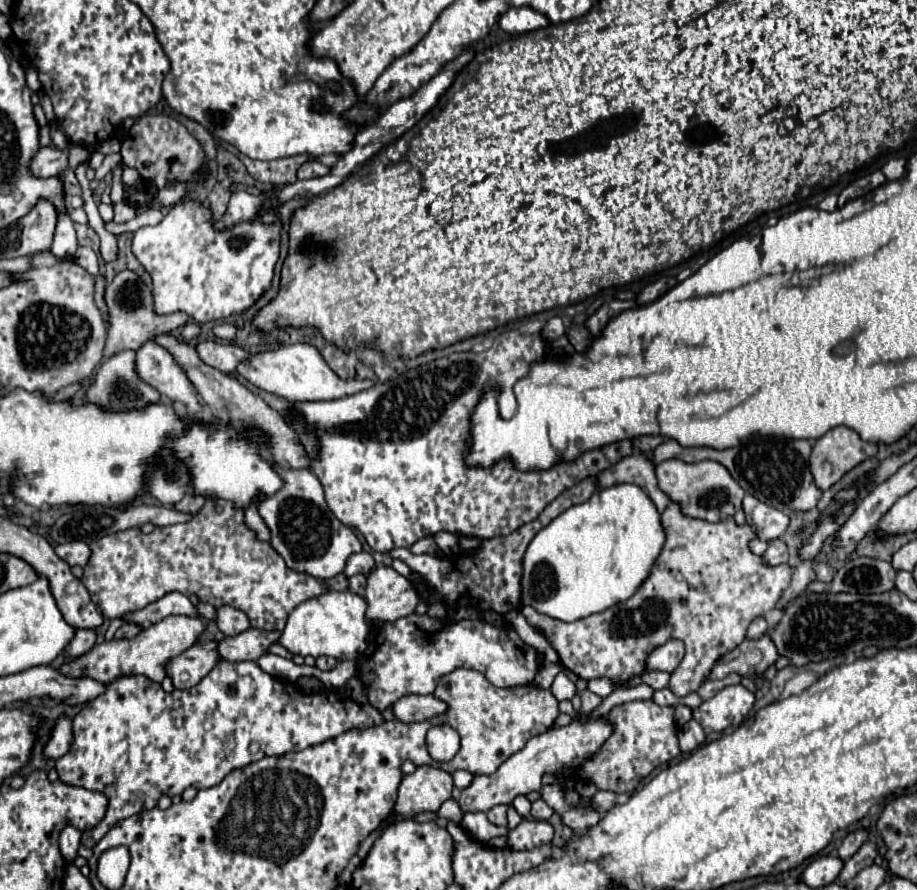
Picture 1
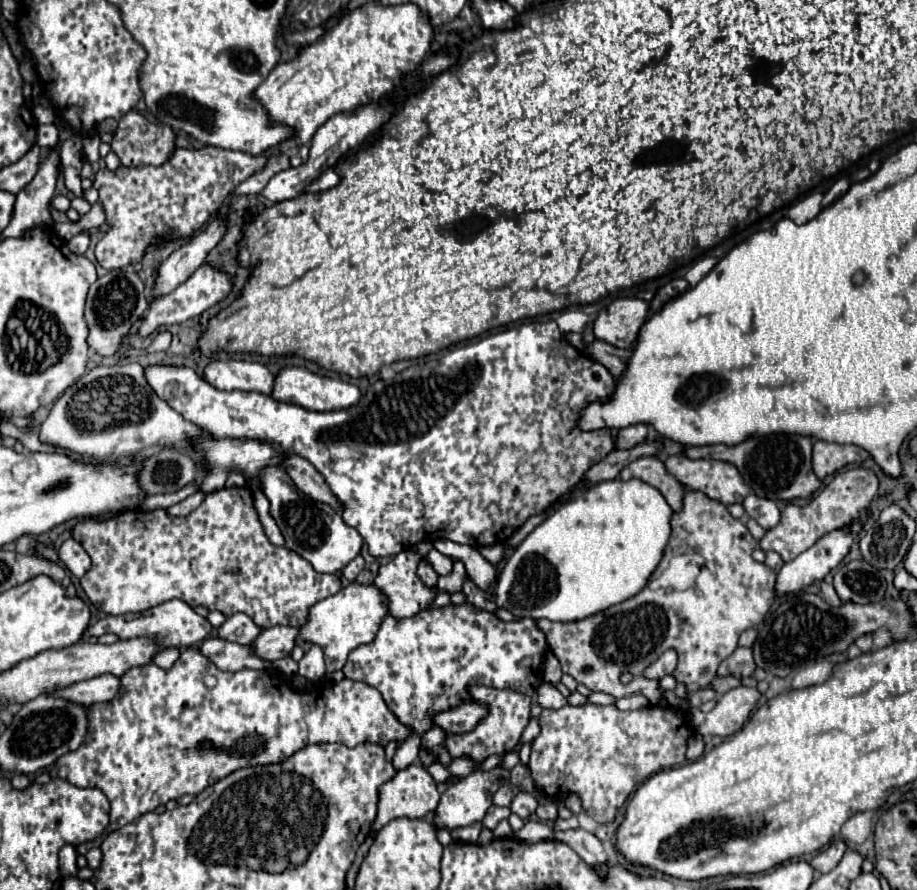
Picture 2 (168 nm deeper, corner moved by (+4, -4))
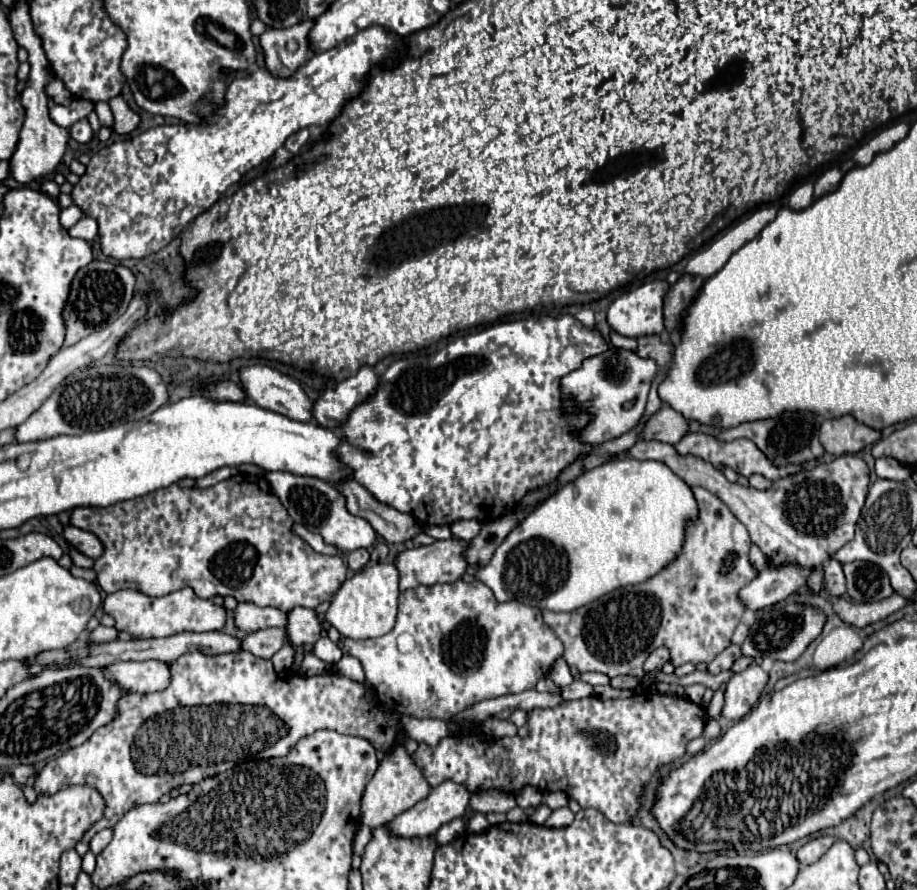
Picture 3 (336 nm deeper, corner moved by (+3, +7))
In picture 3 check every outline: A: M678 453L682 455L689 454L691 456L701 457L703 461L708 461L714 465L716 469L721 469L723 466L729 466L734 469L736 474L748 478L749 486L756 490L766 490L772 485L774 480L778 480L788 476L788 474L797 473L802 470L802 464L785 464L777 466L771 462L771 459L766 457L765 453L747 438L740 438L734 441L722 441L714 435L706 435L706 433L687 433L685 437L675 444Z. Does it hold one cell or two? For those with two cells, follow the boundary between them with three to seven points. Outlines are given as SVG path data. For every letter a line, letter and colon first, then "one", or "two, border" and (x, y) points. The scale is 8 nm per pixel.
A: two, border (747, 477), (753, 472), (757, 472), (773, 481)

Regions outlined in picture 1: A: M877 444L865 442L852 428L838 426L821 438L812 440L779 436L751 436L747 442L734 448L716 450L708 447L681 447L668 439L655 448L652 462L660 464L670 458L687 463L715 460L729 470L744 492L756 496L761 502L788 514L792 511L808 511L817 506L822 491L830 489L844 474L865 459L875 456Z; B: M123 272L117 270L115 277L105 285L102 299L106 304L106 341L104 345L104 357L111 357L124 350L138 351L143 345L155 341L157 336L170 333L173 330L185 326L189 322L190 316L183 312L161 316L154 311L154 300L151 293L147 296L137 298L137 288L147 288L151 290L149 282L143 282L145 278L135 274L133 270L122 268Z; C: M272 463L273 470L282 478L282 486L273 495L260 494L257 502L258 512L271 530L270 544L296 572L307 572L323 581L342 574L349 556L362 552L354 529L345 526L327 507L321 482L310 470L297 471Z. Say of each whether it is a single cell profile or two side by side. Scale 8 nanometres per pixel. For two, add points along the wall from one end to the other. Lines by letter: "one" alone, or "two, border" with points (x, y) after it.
A: two, border (813, 442), (809, 453), (809, 469), (813, 481), (822, 490)
B: one
C: one

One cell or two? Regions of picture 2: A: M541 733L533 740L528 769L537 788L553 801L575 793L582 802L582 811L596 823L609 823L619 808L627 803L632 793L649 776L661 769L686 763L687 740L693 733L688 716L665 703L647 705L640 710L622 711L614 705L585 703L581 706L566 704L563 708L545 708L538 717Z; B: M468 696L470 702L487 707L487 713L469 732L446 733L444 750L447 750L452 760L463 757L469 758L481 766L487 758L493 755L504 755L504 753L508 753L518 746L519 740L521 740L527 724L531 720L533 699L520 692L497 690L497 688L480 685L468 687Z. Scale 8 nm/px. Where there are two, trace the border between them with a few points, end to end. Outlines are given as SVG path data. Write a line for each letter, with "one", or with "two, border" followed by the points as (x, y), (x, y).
A: one
B: one

